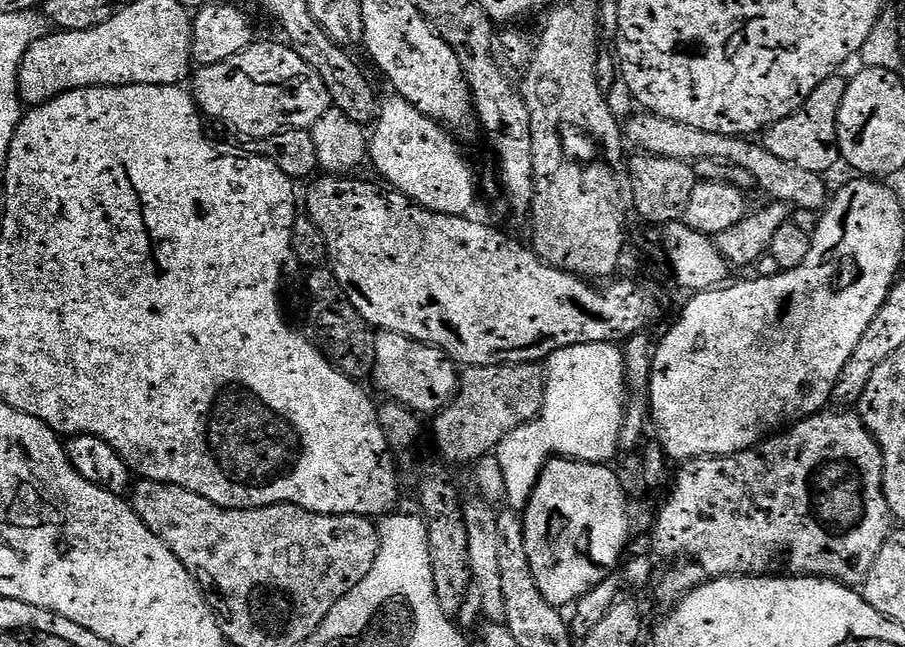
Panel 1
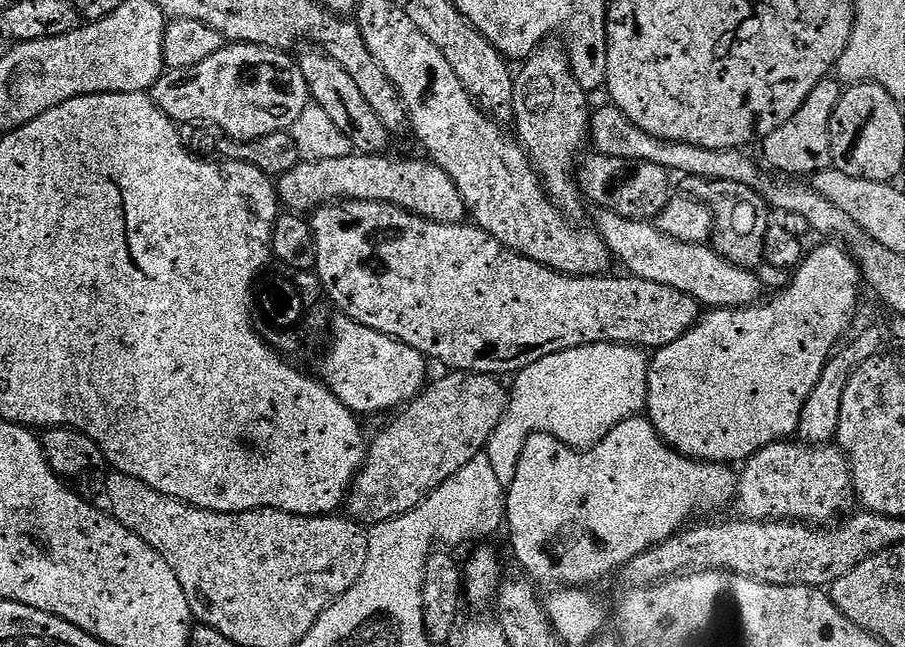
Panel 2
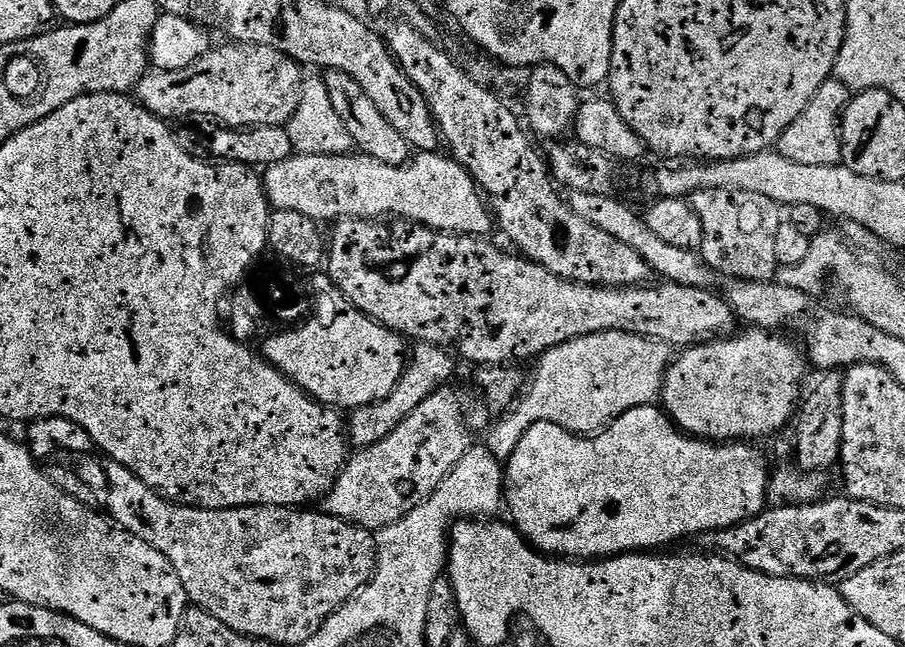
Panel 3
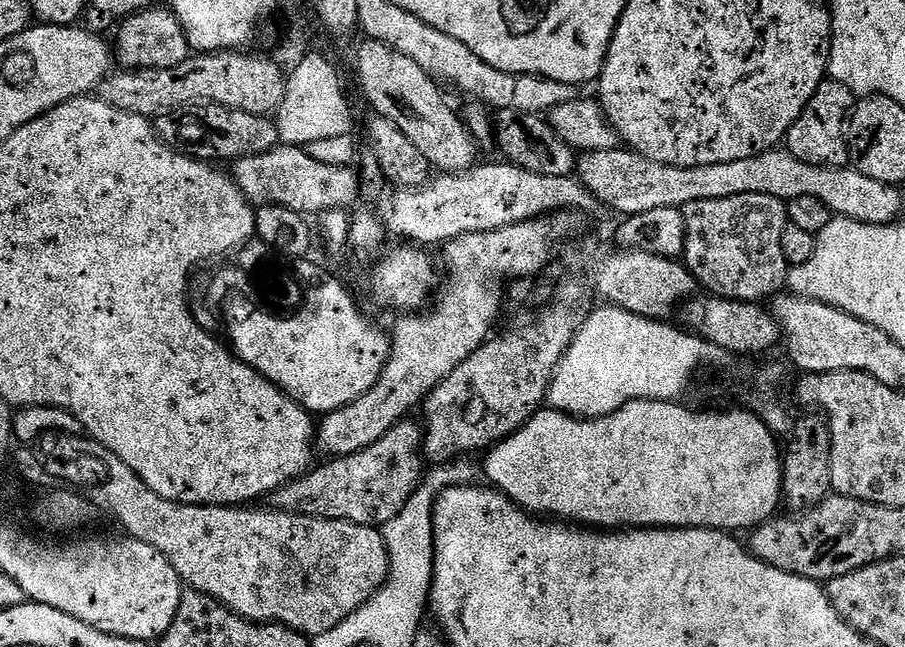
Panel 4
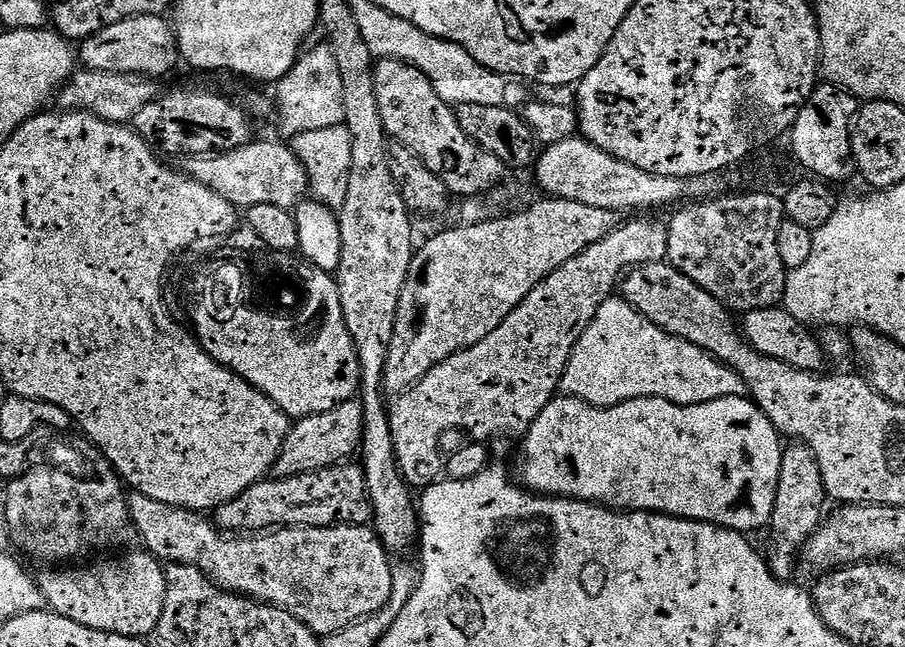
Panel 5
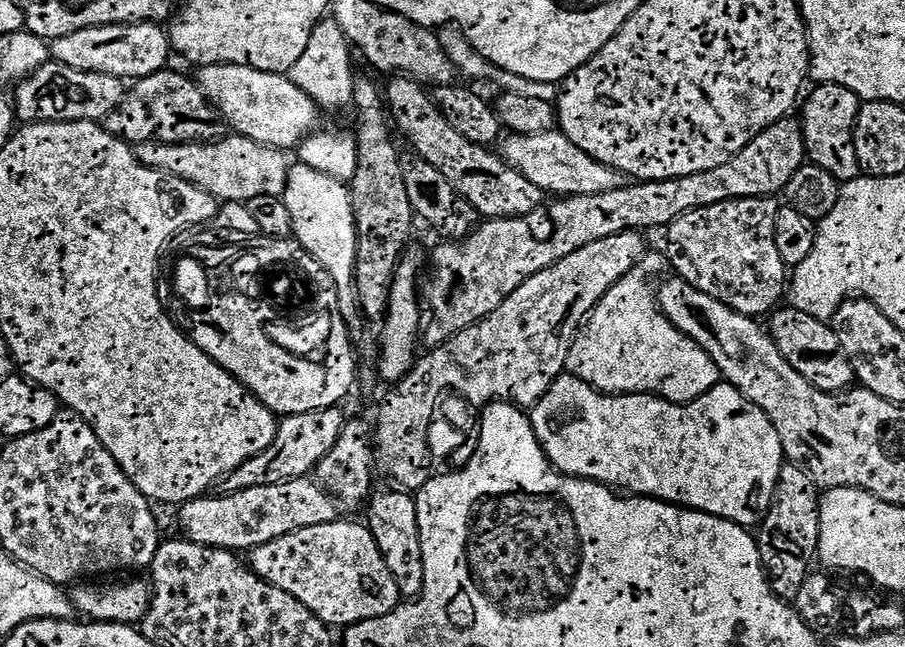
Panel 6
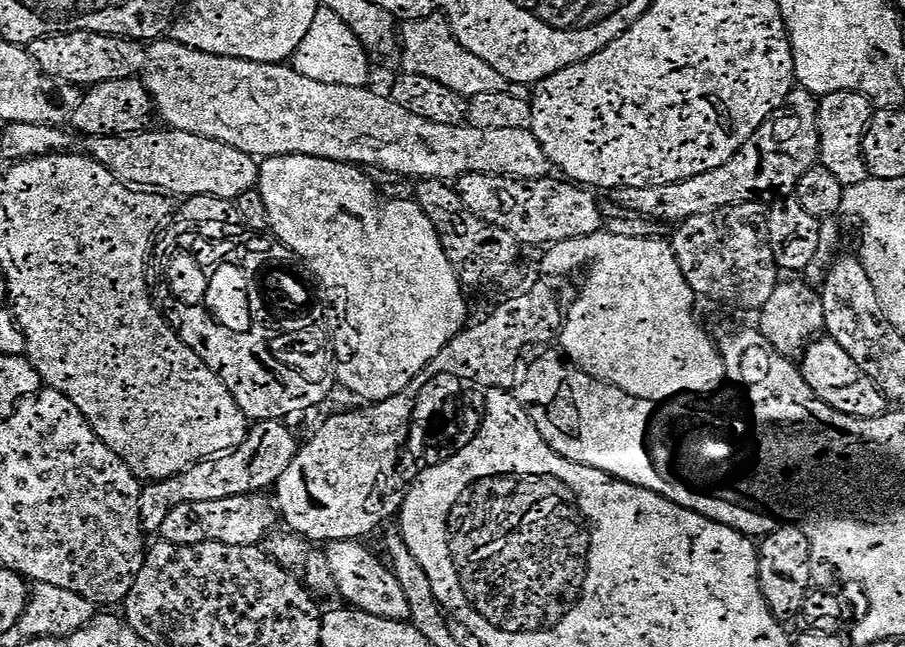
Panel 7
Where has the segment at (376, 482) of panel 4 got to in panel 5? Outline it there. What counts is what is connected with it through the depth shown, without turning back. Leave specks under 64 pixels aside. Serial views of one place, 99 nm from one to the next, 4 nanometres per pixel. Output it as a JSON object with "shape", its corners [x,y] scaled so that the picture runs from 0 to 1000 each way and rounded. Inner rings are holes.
{"shape":[[[381,714],[350,730],[290,740],[281,751],[267,757],[263,770],[238,787],[236,808],[253,825],[286,825],[306,816],[367,816],[371,810],[407,813],[411,810],[411,777],[407,768],[401,722],[393,714]]]}

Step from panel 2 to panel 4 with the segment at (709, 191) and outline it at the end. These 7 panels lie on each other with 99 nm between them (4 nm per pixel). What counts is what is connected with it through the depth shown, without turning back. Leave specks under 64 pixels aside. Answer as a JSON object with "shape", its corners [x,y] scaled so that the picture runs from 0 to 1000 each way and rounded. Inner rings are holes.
{"shape":[[[818,300],[808,306],[772,308],[760,314],[754,326],[758,343],[754,406],[779,453],[834,470],[852,465],[854,457],[867,450],[873,413],[869,393],[864,393],[864,355],[872,345],[867,311],[853,301]]]}

